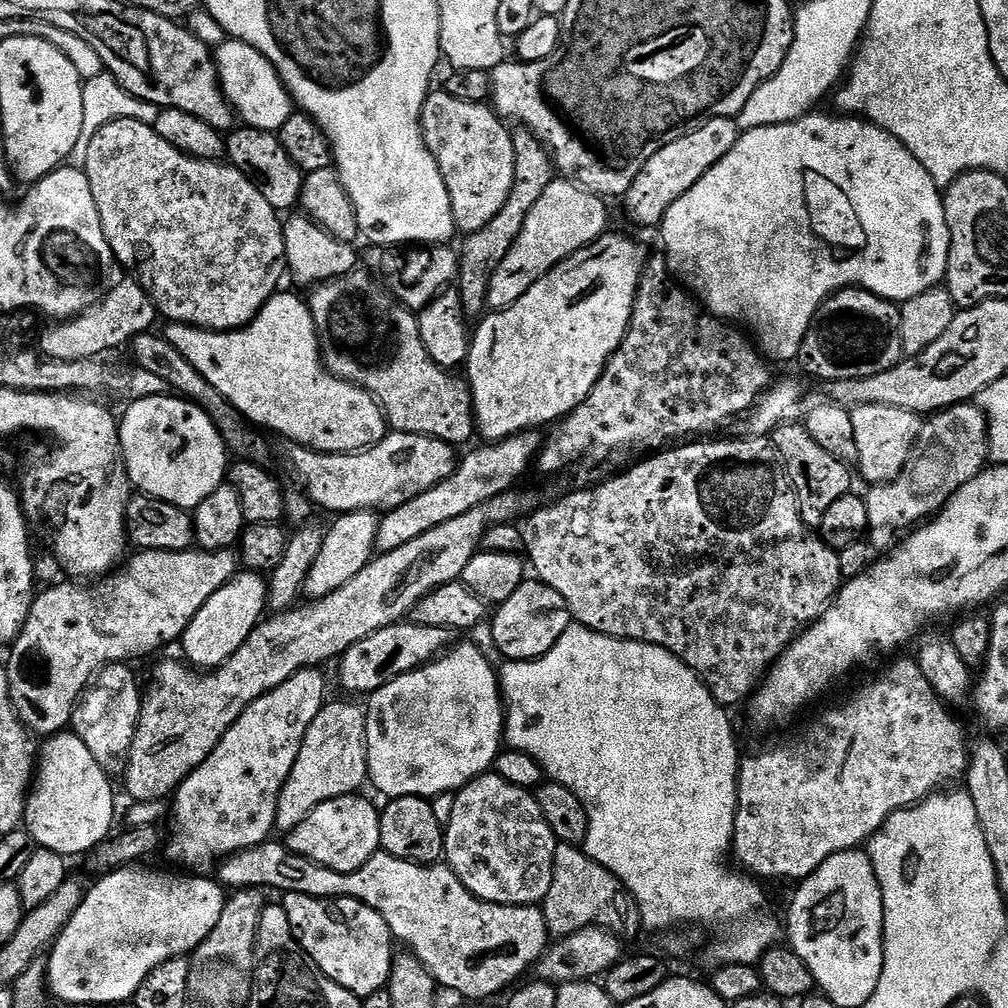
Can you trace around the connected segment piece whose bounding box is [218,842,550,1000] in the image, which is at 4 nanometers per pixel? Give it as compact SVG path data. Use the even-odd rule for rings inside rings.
M265 842L258 846L254 846L253 848L247 848L241 852L235 852L233 856L224 857L224 859L219 861L218 864L218 869L220 868L220 876L218 875L219 883L228 890L237 890L242 888L261 888L264 890L270 890L270 888L273 888L277 894L293 892L294 894L306 894L310 898L322 898L323 900L334 896L349 896L355 900L361 900L363 904L370 906L370 910L378 910L378 914L382 914L382 918L386 922L386 926L390 926L393 937L395 937L399 943L401 940L401 942L408 947L405 949L410 950L411 955L419 958L422 962L422 966L426 966L426 970L436 979L436 983L441 989L449 988L450 991L457 992L458 995L465 996L468 1000L488 1000L491 996L498 995L503 988L509 987L508 989L511 989L513 985L521 979L519 976L522 975L527 968L529 971L529 969L535 966L535 964L539 962L541 954L550 947L550 933L546 926L546 918L539 907L530 904L491 904L485 900L480 900L474 894L470 894L466 890L466 886L462 886L462 882L458 878L458 874L454 874L454 870L449 868L447 863L437 862L434 864L415 864L414 862L406 862L402 858L394 858L388 852L381 850L379 852L375 852L375 854L358 870L354 870L353 872L335 872L329 868L323 868L318 862L314 862L310 858L294 854L288 849L287 843L272 843L273 842Z

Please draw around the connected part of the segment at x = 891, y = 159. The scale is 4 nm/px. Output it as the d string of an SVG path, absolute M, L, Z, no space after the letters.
M809 114L785 124L771 124L741 131L734 150L730 150L726 158L706 170L698 183L689 192L682 194L682 198L678 198L678 202L674 202L670 210L666 210L664 220L658 226L658 232L664 239L662 255L667 260L668 270L673 277L685 289L691 290L701 305L719 320L747 329L754 337L759 351L772 362L795 361L799 357L806 330L816 317L816 311L824 305L828 297L841 292L843 288L864 288L883 300L903 302L937 287L948 274L952 232L946 222L941 185L936 184L930 174L926 174L926 166L922 166L922 162L918 162L918 158L914 158L914 154L910 154L910 150L906 150L906 146L902 146L902 142L894 138L892 132L887 132L871 120L847 114L816 115Z

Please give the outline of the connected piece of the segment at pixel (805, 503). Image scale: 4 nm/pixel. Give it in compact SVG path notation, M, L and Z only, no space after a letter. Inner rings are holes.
M793 422L778 426L770 433L770 439L772 447L779 451L782 467L792 484L792 489L796 491L796 505L802 522L808 528L819 529L826 510L830 510L833 502L838 502L838 498L853 491L853 469L838 462L838 458L834 458L832 454L826 454L826 450L822 450L822 446L818 446L818 442L810 438L803 423Z

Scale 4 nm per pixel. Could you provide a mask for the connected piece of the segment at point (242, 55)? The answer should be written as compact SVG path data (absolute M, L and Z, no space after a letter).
M225 39L219 48L215 49L216 75L220 77L220 89L224 91L224 97L228 105L237 117L240 116L245 125L257 128L263 132L279 133L282 126L286 126L286 118L290 118L294 111L294 101L288 92L288 87L282 82L282 78L274 70L274 66L261 54L257 48L250 46L241 40Z

